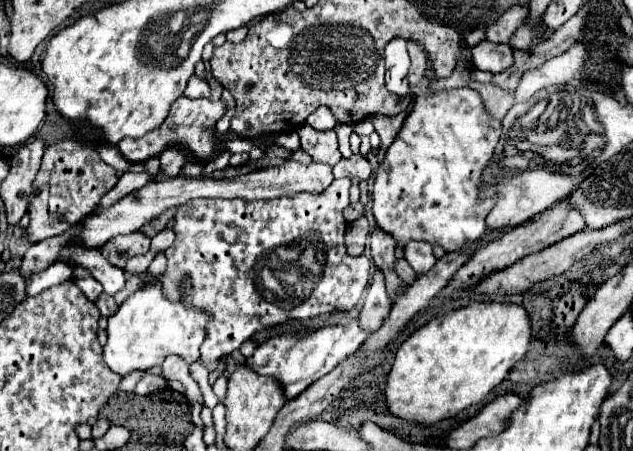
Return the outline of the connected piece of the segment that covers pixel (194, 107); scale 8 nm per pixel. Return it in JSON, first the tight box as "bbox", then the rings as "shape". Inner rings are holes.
{"bbox":[117,96,227,162],"shape":[[[183,96],[179,98],[179,102],[175,102],[175,106],[171,106],[171,114],[167,116],[167,122],[163,122],[159,130],[153,130],[151,134],[147,134],[147,138],[137,138],[137,140],[123,138],[123,142],[119,142],[117,148],[129,162],[147,162],[149,158],[159,156],[163,150],[173,146],[185,150],[191,160],[197,158],[199,162],[209,162],[215,152],[215,126],[225,116],[225,112],[227,108],[223,100],[211,102],[207,98],[191,100]]]}

